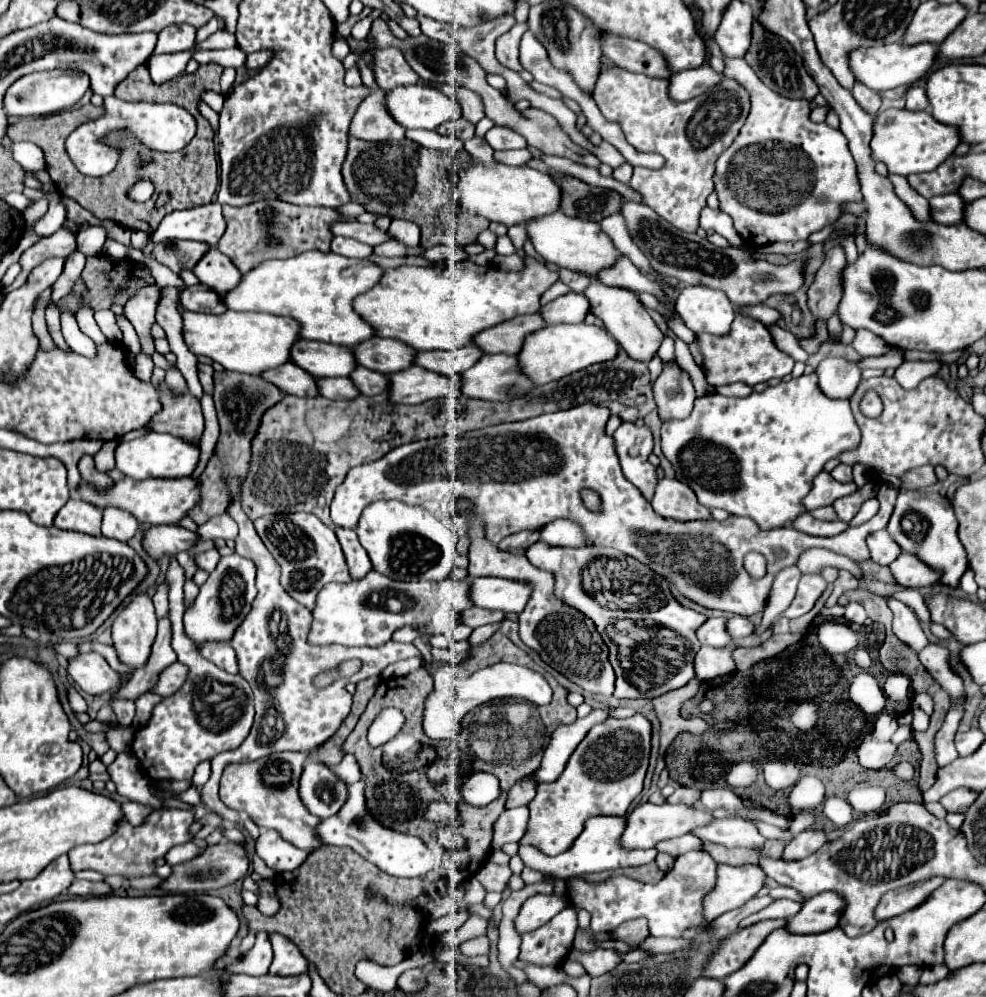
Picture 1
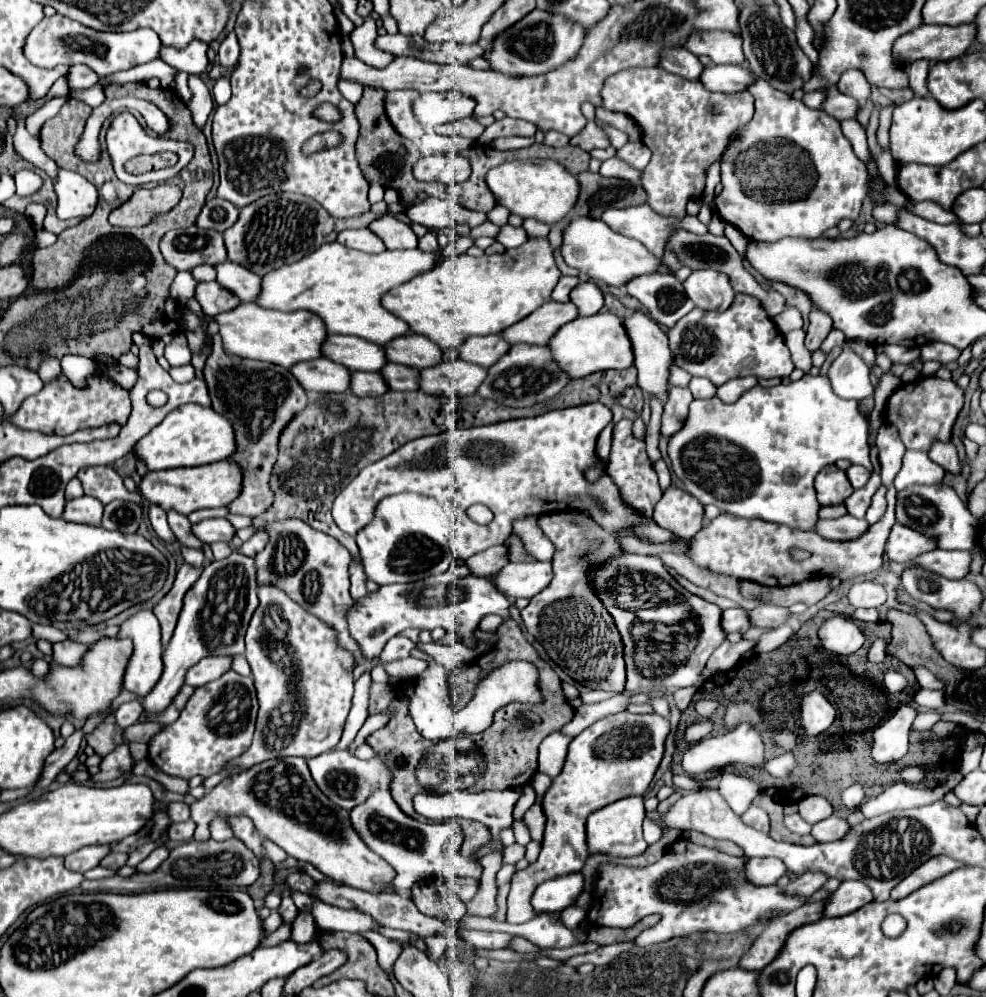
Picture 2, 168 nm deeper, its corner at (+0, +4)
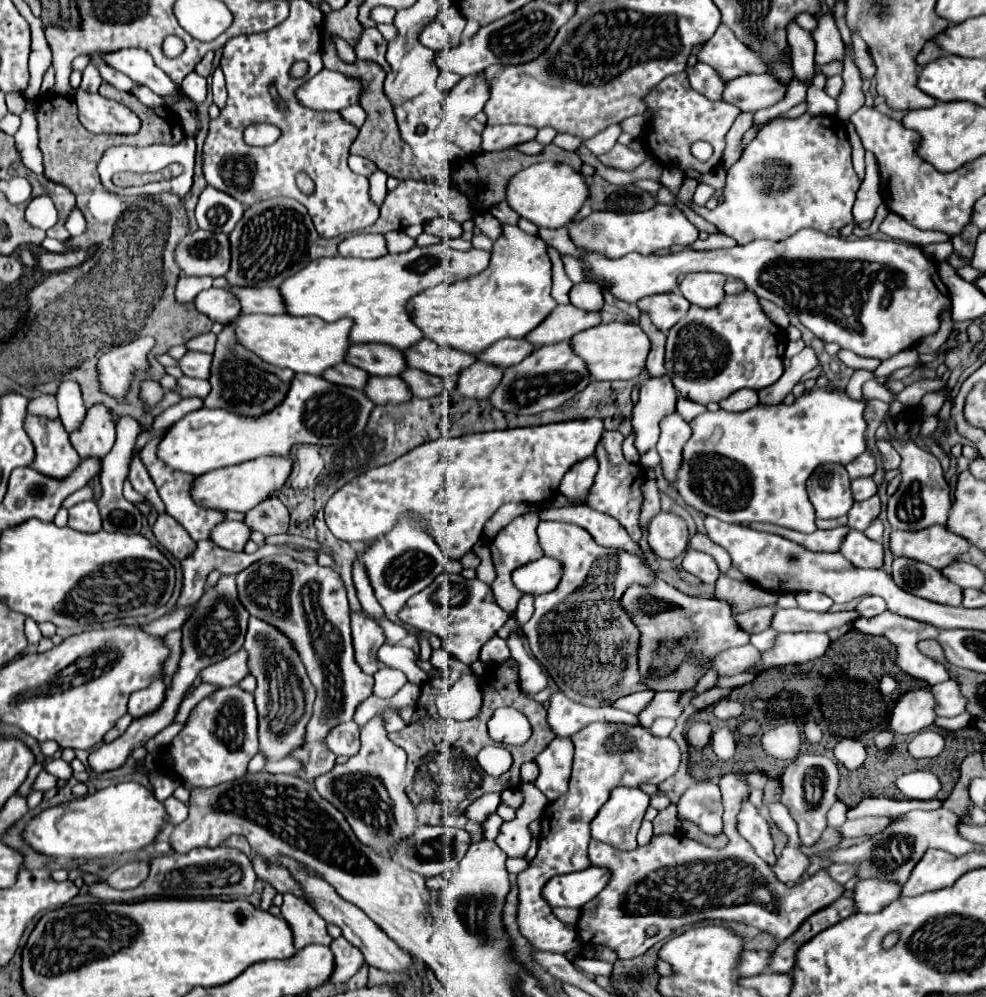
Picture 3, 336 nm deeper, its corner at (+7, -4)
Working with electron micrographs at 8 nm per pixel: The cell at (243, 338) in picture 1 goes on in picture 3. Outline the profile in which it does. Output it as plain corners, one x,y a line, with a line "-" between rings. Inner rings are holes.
239,314
235,318
237,342
255,356
277,368
289,368
297,374
321,374
323,370
343,362
343,352
351,346
347,334
351,320
325,322
317,316
289,316
289,314

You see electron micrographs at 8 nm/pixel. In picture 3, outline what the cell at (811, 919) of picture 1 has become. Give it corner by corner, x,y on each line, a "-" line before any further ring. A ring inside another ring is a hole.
861,880
855,884
853,890
853,902
855,912
879,912
885,908
891,900
899,898
899,888
895,884
881,884
879,880

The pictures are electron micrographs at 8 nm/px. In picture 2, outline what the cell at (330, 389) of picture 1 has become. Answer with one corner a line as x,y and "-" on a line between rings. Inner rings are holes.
354,372
350,392
356,396
382,396
388,392
388,384
380,372

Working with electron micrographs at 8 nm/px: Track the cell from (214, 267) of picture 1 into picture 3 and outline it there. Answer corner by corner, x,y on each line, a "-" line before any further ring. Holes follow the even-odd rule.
227,286
237,296
243,314
283,314
283,300
277,288
239,288

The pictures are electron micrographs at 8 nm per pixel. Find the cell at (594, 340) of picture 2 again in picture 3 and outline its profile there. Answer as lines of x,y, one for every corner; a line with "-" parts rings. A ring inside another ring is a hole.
609,322
595,328
587,328
571,338
571,350
579,356
591,380
633,380
645,368
645,358
649,352
649,338
637,324
631,322

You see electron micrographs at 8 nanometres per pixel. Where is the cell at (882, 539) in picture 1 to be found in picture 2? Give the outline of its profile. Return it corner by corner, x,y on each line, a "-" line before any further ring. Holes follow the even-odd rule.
894,524
888,542
886,542
886,554
892,562
906,564
920,556
922,552
936,550
938,544
930,540
930,536
922,536
922,532
914,532
902,524

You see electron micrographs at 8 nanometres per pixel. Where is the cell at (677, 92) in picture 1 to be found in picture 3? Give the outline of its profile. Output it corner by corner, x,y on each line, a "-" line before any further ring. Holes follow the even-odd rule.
747,74
725,82
723,100
735,104
743,112
745,110
755,112
779,102
783,98
783,92
785,86
779,86
779,82
773,76

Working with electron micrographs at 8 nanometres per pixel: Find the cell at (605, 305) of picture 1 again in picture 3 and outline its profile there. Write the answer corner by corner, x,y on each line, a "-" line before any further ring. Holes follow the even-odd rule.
641,374
635,382
639,384
639,402
633,408
633,430
635,430
635,436
637,436
635,438
635,446
643,454
643,452
647,452
649,448
653,448
657,444
657,438
659,438
659,420
665,414
675,412
677,392
675,392
675,388
671,384
671,378
667,378
667,376
653,378
653,376

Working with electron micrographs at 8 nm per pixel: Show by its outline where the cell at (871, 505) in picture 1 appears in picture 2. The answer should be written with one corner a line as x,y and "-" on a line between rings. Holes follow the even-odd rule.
882,486
882,488
874,494
872,504
870,504
868,512
866,512
866,520
868,520
870,524
876,524
876,522
884,516
884,512
886,512
886,486

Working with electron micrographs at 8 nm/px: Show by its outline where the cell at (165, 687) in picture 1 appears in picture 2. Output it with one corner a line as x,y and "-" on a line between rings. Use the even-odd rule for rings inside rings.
206,656
196,666
192,666
186,674
186,684
202,686
212,680
218,680
232,668
232,658
228,656

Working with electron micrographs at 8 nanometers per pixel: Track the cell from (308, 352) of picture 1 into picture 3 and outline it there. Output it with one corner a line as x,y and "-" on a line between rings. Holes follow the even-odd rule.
351,344
345,362
365,370
369,376
399,376
407,368
401,350
387,344

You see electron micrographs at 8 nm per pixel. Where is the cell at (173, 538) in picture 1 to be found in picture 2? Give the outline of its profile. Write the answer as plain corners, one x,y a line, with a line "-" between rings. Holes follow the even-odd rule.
214,518
214,520
204,520
200,524
192,526
194,536
200,538
202,542
232,542
236,536
236,528
226,520
226,518

